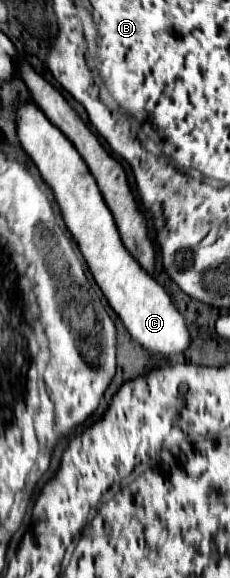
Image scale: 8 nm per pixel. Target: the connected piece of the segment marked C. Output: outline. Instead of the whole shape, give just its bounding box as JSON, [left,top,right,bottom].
[17,104,189,354]

